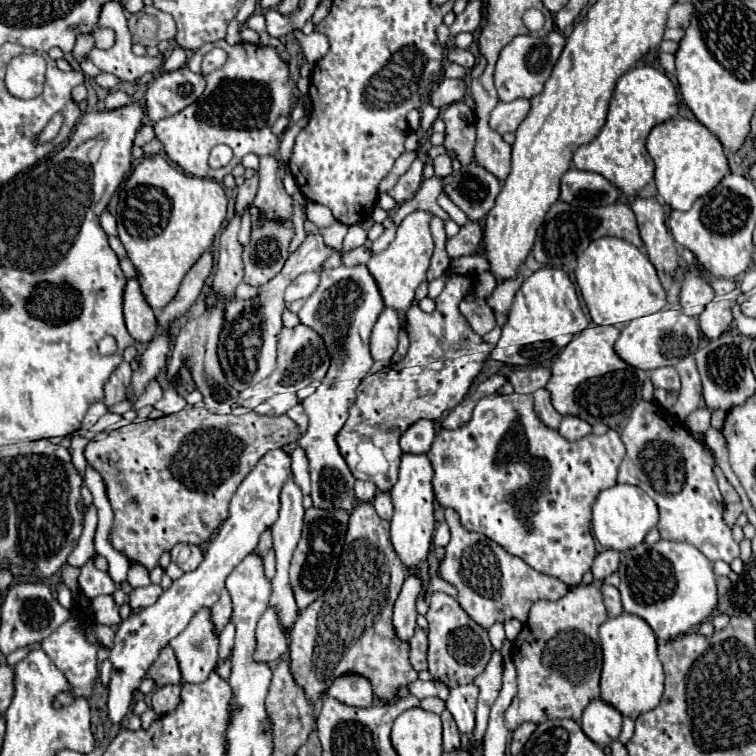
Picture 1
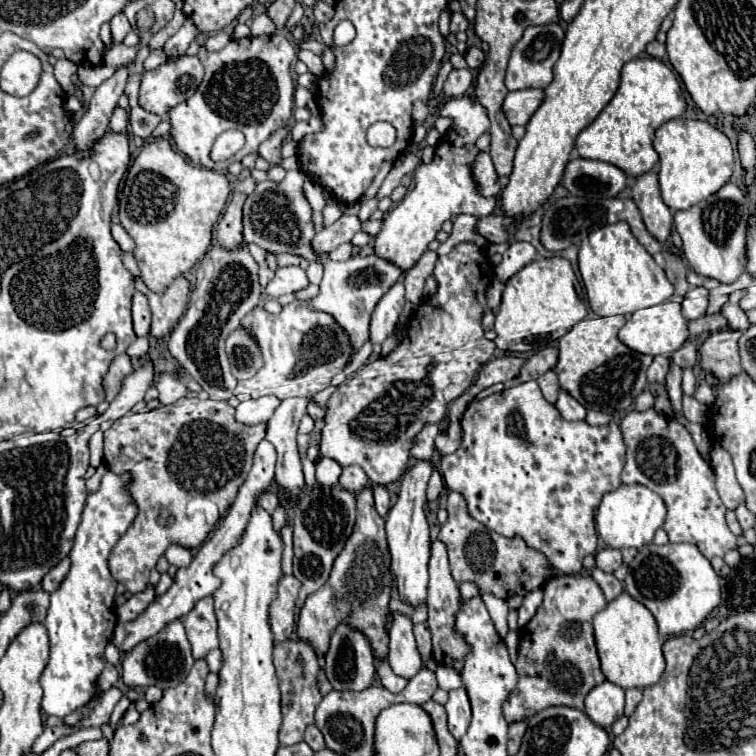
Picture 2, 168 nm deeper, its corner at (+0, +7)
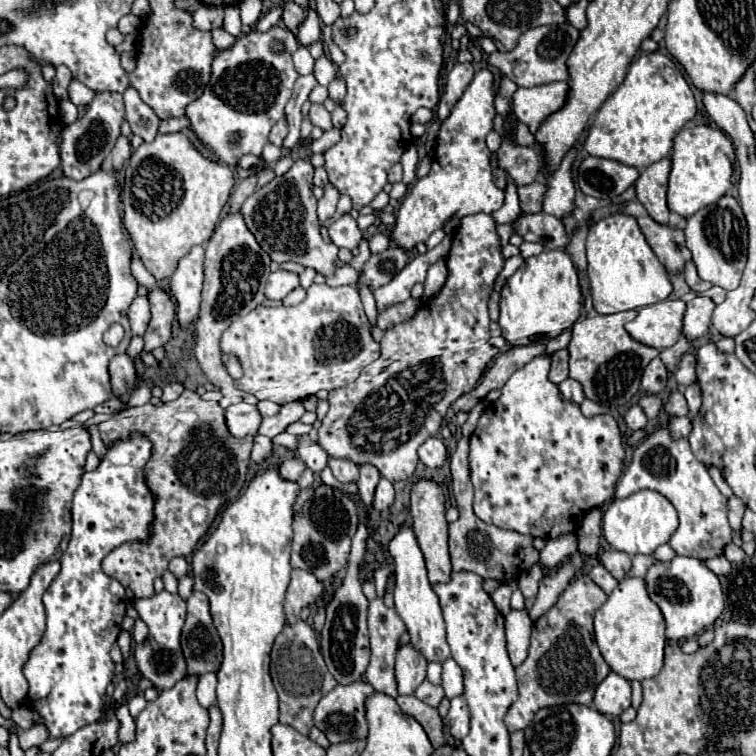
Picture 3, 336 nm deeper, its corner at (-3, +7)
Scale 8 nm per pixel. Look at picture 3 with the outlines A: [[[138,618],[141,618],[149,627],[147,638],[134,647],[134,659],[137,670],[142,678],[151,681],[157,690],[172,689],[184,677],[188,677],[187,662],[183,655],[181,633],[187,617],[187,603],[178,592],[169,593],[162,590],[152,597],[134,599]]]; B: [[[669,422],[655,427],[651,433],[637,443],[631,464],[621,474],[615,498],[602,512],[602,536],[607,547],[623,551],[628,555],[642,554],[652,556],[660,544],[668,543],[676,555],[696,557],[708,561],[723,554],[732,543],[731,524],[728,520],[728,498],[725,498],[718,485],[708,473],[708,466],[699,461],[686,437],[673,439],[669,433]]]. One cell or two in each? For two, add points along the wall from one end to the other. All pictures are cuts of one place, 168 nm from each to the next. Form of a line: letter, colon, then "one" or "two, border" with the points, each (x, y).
A: one
B: two, border (616, 499), (641, 488), (660, 492), (671, 503), (678, 521), (668, 542)

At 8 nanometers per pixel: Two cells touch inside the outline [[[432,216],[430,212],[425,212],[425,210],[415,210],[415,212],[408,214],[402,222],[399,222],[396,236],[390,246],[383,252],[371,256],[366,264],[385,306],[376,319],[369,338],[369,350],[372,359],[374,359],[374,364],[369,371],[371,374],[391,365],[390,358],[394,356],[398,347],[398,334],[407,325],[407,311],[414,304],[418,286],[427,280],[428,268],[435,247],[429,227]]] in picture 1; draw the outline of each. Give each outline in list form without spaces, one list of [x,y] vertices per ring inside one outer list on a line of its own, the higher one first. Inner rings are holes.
[[[415,210],[415,212],[408,214],[402,222],[399,222],[396,236],[390,246],[383,252],[371,256],[366,264],[370,275],[376,282],[384,306],[395,309],[399,316],[401,329],[406,328],[407,311],[414,304],[418,286],[427,280],[428,268],[435,247],[429,227],[432,216],[430,212],[425,212],[425,210]]]
[[[384,307],[380,316],[376,319],[374,327],[372,327],[369,338],[369,350],[372,359],[374,359],[374,364],[371,366],[369,373],[375,374],[380,369],[391,365],[390,358],[394,356],[394,352],[397,350],[400,331],[399,316],[395,309]]]

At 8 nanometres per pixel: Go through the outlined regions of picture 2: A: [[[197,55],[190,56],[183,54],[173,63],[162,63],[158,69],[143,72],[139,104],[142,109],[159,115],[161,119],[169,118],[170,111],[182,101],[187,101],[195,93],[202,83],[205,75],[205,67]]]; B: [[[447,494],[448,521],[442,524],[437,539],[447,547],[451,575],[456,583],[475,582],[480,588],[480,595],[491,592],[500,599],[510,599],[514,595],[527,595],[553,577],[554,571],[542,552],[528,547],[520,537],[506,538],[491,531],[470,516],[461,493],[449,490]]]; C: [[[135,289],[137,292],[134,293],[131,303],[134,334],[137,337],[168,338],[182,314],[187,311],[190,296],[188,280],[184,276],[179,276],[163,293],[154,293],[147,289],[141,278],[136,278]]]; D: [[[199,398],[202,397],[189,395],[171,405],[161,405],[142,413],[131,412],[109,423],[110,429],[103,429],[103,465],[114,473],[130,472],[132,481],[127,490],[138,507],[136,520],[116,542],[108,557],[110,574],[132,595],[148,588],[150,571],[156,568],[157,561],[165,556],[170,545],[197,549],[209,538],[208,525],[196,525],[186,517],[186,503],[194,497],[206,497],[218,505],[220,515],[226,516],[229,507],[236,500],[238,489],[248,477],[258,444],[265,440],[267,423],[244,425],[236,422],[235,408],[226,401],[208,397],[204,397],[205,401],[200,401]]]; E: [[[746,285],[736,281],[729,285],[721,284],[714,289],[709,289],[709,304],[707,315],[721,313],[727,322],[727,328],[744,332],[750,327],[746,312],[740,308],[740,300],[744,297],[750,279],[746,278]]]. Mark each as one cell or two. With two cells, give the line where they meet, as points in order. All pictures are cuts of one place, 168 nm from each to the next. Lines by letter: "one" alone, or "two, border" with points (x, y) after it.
A: one
B: one
C: two, border (137, 292), (141, 292), (147, 298), (150, 311), (149, 335)
D: one
E: two, border (745, 289), (734, 290), (723, 303), (719, 312)

